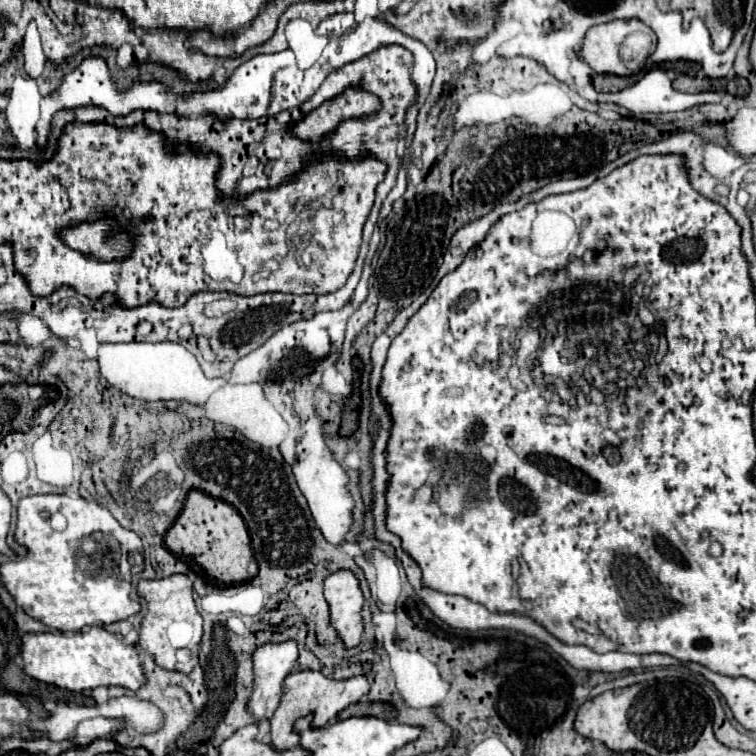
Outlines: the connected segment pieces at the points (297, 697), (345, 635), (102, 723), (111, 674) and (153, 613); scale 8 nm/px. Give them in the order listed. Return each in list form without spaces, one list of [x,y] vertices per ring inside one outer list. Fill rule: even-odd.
[[[301,670],[295,674],[289,674],[285,678],[285,692],[283,692],[283,700],[279,704],[279,708],[275,710],[273,718],[271,718],[271,746],[277,752],[283,750],[291,750],[297,748],[299,736],[293,734],[293,724],[297,718],[303,718],[307,714],[313,714],[313,728],[321,728],[327,722],[331,722],[341,710],[345,710],[351,704],[363,702],[365,696],[369,694],[369,682],[365,676],[355,676],[349,680],[329,680],[325,678],[321,672],[313,672],[313,670]]]
[[[349,570],[333,572],[325,578],[325,600],[331,612],[331,626],[343,640],[345,648],[355,648],[363,634],[361,608],[363,594],[357,578]]]
[[[93,718],[93,720],[85,720],[79,724],[75,736],[73,736],[73,744],[83,746],[83,744],[91,744],[91,740],[95,738],[105,738],[107,732],[115,732],[117,722],[115,720],[107,720],[107,718]]]
[[[91,626],[89,630],[75,634],[25,634],[21,638],[21,658],[25,662],[25,674],[33,676],[39,682],[55,684],[71,692],[91,690],[99,686],[123,686],[137,690],[143,684],[143,670],[135,646],[123,646],[117,634],[109,634],[99,626]]]
[[[169,576],[161,580],[141,580],[137,594],[147,602],[147,614],[139,630],[139,646],[153,656],[157,666],[173,672],[191,672],[197,664],[197,648],[203,636],[201,616],[193,602],[193,590],[187,576]],[[187,648],[189,656],[183,660],[177,656],[179,650]]]

